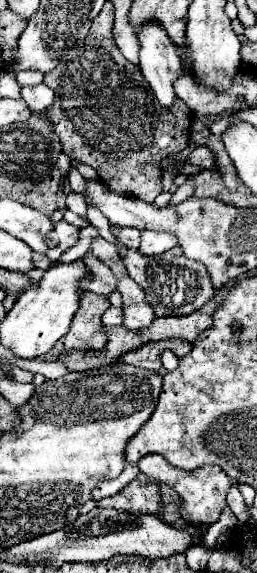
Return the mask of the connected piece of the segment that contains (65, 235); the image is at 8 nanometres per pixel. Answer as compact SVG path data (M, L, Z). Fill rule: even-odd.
M61 220L61 222L55 224L55 232L57 232L57 236L59 236L59 246L57 246L57 248L59 248L61 252L69 250L69 248L79 240L79 230L77 230L75 226L67 224L65 220Z

